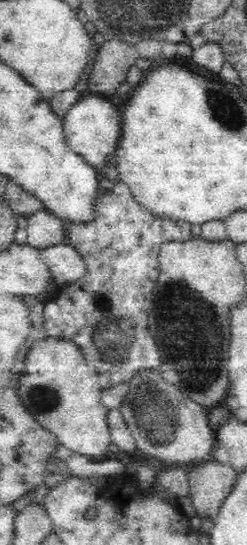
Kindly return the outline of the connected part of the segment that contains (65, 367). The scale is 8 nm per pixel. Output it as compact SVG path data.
M46 337L33 347L26 366L20 371L17 391L22 402L66 448L89 458L104 456L110 450L113 438L108 420L109 408L103 403L104 390L98 381L98 371L87 365L81 351L70 342Z

